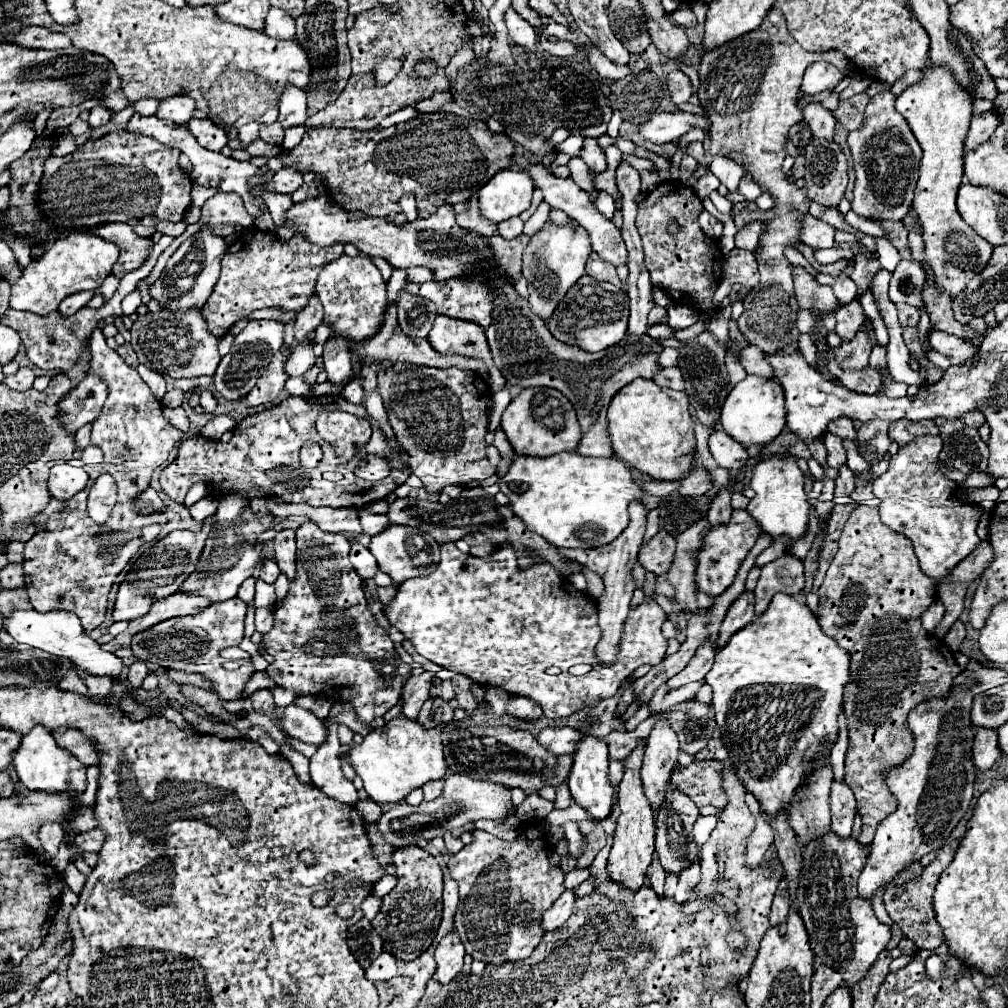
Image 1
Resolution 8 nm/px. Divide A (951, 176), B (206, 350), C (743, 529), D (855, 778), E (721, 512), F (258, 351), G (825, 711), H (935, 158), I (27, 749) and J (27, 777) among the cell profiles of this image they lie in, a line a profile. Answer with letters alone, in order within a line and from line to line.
A H
B
C
D
E
F
G
I J

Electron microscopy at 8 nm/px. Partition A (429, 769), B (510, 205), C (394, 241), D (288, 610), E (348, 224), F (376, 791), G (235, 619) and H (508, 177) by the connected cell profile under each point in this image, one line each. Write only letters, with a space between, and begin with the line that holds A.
A F
B H
C E
D
G

